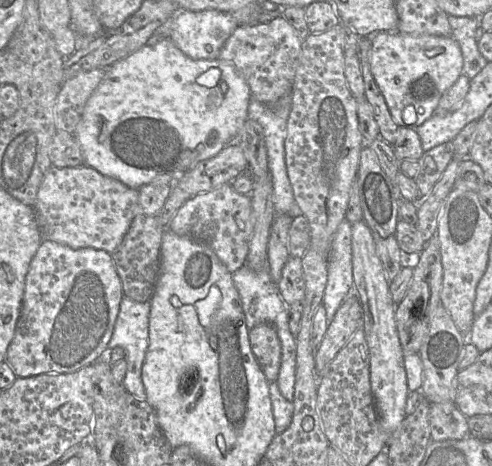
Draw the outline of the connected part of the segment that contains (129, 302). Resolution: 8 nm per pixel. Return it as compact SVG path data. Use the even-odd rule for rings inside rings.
M124 295L121 299L113 333L108 343L109 350L115 347L121 347L124 350L127 370L122 385L135 398L142 401L147 399L142 381L142 365L149 343L149 315L149 302L137 302Z

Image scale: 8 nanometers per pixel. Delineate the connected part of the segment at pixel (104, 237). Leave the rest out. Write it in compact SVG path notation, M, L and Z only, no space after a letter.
M52 166L38 189L33 208L43 240L55 241L73 249L94 248L112 254L130 227L137 203L137 190L89 166Z

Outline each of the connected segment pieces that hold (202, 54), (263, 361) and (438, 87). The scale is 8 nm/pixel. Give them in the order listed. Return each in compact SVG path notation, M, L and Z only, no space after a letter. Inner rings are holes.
M213 9L203 11L180 10L158 27L154 33L169 37L187 57L195 60L207 60L218 59L221 48L237 26L237 20L226 12Z
M262 323L249 330L249 341L265 377L276 381L280 371L281 343L275 326Z
M377 32L367 36L371 40L370 70L383 95L392 120L398 127L407 127L416 131L434 114L442 95L462 75L463 57L458 42L452 36L410 35L400 32ZM407 106L415 108L419 118L412 125L404 122L402 112Z

